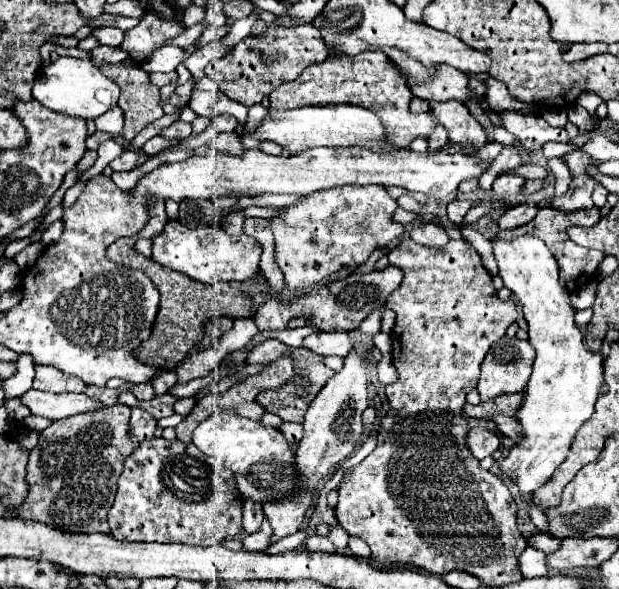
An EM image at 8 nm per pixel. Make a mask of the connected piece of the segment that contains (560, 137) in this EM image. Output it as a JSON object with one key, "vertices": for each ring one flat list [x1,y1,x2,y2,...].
{"vertices":[[502,111,500,119,502,119,502,127,506,131,514,133,522,141,522,145,530,151,542,149,542,145,548,141,568,143,566,129,548,125,538,113,524,115,520,111]]}

